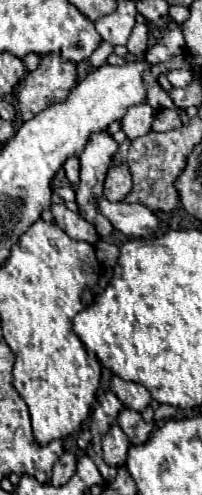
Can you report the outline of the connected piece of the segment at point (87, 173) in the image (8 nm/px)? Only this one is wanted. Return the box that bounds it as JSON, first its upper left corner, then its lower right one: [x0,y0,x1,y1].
[76,132,118,238]

